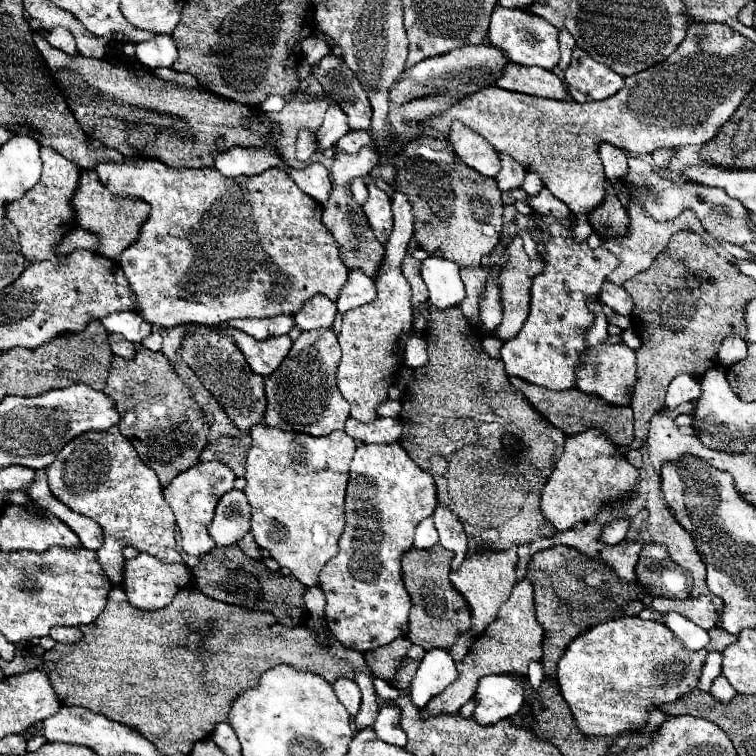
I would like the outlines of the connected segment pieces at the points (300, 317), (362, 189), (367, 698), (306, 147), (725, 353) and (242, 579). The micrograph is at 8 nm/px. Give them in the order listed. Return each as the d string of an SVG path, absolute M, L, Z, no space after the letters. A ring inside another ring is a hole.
M316 294L300 308L294 320L302 330L314 330L314 328L330 328L334 316L336 316L336 302L328 300L322 294Z
M354 178L354 180L348 184L348 190L350 190L352 198L354 198L358 204L362 204L362 202L366 200L366 196L368 196L368 188L366 188L366 184L364 184L364 178Z
M358 672L356 684L362 690L362 706L360 706L354 722L356 722L356 728L362 730L362 728L370 728L374 724L374 720L378 716L378 702L376 702L376 692L374 692L370 676L364 676L362 672Z
M308 130L298 132L298 142L296 142L296 158L306 162L314 154L314 134Z
M728 336L718 352L718 358L724 366L732 366L746 358L746 342L740 336Z
M230 546L226 550L214 548L208 554L200 556L200 564L192 570L194 586L216 600L236 604L248 610L262 610L276 614L278 622L286 626L298 626L302 624L302 616L306 612L304 604L304 590L302 582L298 582L294 576L284 576L280 572L270 572L262 560L248 558L238 546Z

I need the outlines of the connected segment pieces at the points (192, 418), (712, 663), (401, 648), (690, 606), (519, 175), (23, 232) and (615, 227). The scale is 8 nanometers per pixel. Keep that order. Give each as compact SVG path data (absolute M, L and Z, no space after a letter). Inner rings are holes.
M138 346L134 360L114 358L110 376L104 388L116 402L120 412L118 428L140 454L140 460L156 472L162 486L168 486L174 476L194 466L206 446L208 424L202 410L192 400L192 392L176 376L168 358L162 352L152 352Z
M708 652L708 658L706 658L706 664L704 664L704 670L702 670L702 676L700 676L700 682L698 682L698 688L700 690L710 690L710 684L716 676L720 676L720 666L722 666L722 654L720 652Z
M396 638L388 646L380 646L378 650L366 652L366 664L372 668L372 672L382 680L392 680L396 668L400 666L400 658L406 656L406 650L412 646L410 638Z
M690 596L684 600L668 600L668 598L654 598L652 608L658 612L678 612L700 628L712 628L718 624L718 612L708 596Z
M500 154L500 160L502 160L502 170L500 170L500 174L496 176L498 188L500 188L502 192L510 192L510 190L514 190L514 188L522 188L524 178L526 178L526 170L524 170L516 160L512 160L512 158L506 156L506 154Z
M41 147L42 178L34 188L34 196L28 196L28 210L6 210L12 224L20 234L20 248L28 262L32 260L50 260L56 262L56 242L74 228L74 212L68 204L68 196L74 194L78 186L78 166L70 164L64 156L60 156L54 148ZM38 198L38 200L36 200Z
M616 194L604 198L598 204L598 208L590 212L588 220L600 236L608 236L608 234L622 236L628 232L628 214L626 214L626 208L622 208ZM596 210L598 210L598 218L596 218Z

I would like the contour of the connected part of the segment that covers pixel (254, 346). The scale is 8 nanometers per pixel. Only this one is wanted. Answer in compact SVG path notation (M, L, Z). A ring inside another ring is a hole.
M230 326L218 328L218 330L230 334L234 338L234 342L238 342L250 368L262 376L272 374L282 364L282 360L288 356L288 352L292 348L292 340L288 334L272 336L266 340L256 340L254 336L242 334L242 330L234 330Z

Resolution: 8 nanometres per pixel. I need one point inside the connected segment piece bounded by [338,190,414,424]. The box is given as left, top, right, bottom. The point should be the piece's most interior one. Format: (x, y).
(373, 336)

